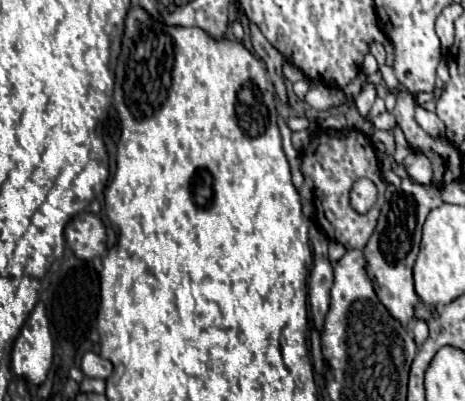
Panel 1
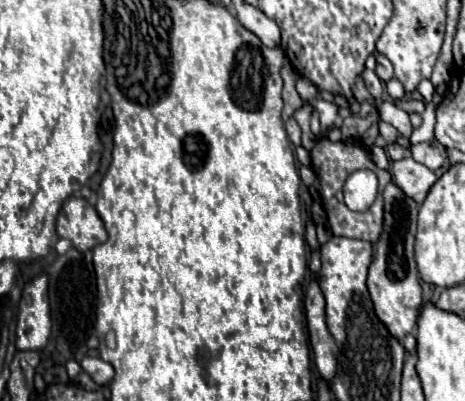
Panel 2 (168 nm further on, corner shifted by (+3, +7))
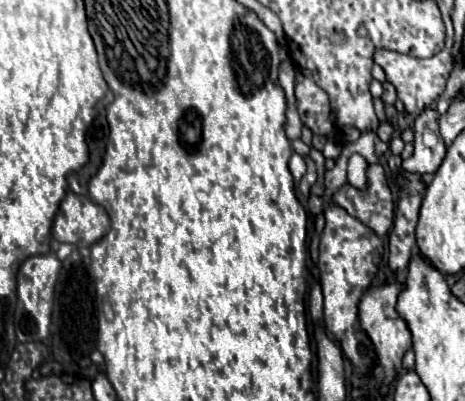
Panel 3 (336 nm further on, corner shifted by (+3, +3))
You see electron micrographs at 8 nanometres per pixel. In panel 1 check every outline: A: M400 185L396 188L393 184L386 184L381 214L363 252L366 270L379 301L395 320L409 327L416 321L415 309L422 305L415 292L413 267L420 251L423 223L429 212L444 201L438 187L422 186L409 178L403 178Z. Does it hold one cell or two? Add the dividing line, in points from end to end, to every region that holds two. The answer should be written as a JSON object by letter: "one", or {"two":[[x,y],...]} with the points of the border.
{"A":"one"}

